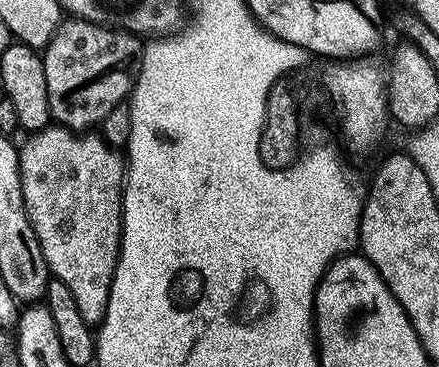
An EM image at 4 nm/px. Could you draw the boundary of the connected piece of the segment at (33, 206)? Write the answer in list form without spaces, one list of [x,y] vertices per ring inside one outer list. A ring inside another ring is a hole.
[[[50,123],[43,129],[30,132],[26,137],[29,138],[26,139],[25,146],[22,144],[19,149],[19,158],[21,161],[21,191],[26,215],[29,217],[31,227],[39,241],[41,254],[43,255],[45,264],[49,267],[50,274],[52,274],[56,280],[58,277],[58,279],[66,285],[64,288],[67,290],[68,296],[73,298],[79,315],[83,315],[83,319],[91,327],[100,326],[101,320],[104,319],[105,312],[107,311],[109,288],[113,282],[113,272],[117,266],[117,256],[121,250],[121,199],[123,196],[123,189],[120,184],[112,185],[112,183],[109,182],[113,177],[112,171],[109,170],[109,156],[111,156],[111,150],[96,132],[74,131],[66,129],[64,125],[56,123]]]

